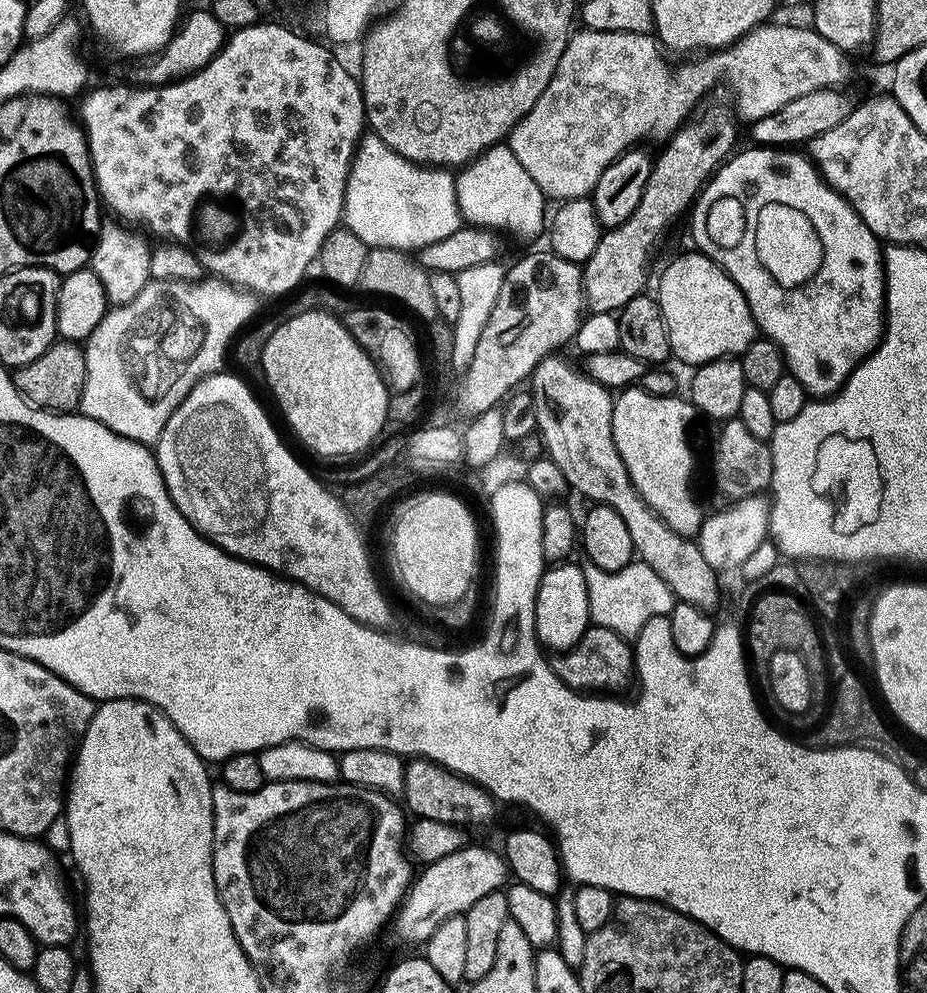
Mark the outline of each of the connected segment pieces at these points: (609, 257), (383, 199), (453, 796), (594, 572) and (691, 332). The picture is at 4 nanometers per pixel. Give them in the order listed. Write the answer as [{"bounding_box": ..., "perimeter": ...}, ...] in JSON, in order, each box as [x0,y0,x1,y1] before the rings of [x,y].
[{"bounding_box":[583,104,738,315],"perimeter":[[[716,104],[713,108],[705,107],[697,111],[689,119],[688,123],[680,129],[676,135],[667,141],[664,153],[660,160],[655,161],[652,177],[646,186],[646,194],[642,198],[642,206],[634,210],[634,218],[622,226],[605,231],[600,237],[598,250],[594,250],[594,258],[590,258],[588,263],[583,265],[584,274],[584,298],[587,307],[598,315],[608,313],[619,313],[634,298],[645,295],[648,284],[648,259],[656,252],[656,247],[660,244],[660,239],[668,232],[668,227],[687,213],[696,202],[696,197],[704,190],[704,185],[724,167],[726,161],[733,155],[732,147],[736,144],[736,124],[738,116],[731,107],[724,104]]]},{"bounding_box":[343,134,462,254],"perimeter":[[[375,134],[365,135],[361,139],[360,146],[356,149],[356,158],[352,162],[352,170],[346,179],[348,193],[344,199],[343,223],[351,232],[358,234],[358,238],[362,238],[369,249],[393,248],[395,251],[416,254],[450,238],[462,227],[456,176],[448,170],[412,164],[390,150],[390,146],[386,146],[386,142],[382,142],[382,138]]]},{"bounding_box":[403,759,497,826],"perimeter":[[[413,759],[405,767],[405,772],[406,786],[403,797],[408,800],[406,808],[413,817],[469,826],[468,824],[488,824],[496,814],[497,801],[493,800],[485,788],[479,788],[471,780],[463,780],[445,768],[439,768],[433,760]]]},{"bounding_box":[584,562,678,638],"perimeter":[[[634,562],[626,570],[607,572],[591,566],[584,568],[586,586],[590,594],[592,624],[625,638],[635,638],[654,618],[671,617],[678,603],[676,595],[658,578],[655,570],[646,563]]]},{"bounding_box":[658,254,758,366],"perimeter":[[[693,254],[678,257],[660,280],[658,299],[670,334],[672,355],[684,366],[743,357],[758,338],[756,319],[748,299],[708,256]]]}]

